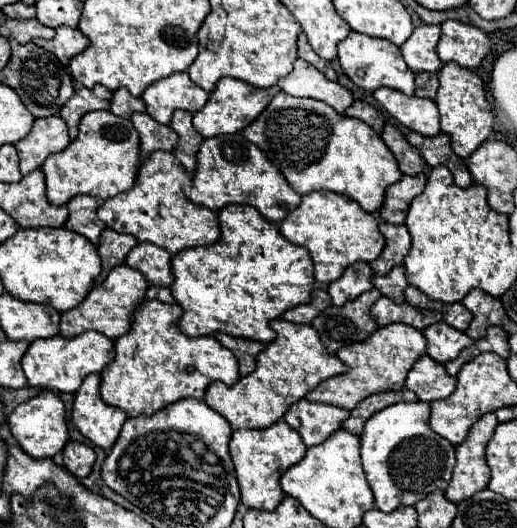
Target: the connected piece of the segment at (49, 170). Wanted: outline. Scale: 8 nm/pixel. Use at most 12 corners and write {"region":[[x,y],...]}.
{"region":[[108,110],[42,164],[46,196],[108,200],[134,184],[140,138]]}

